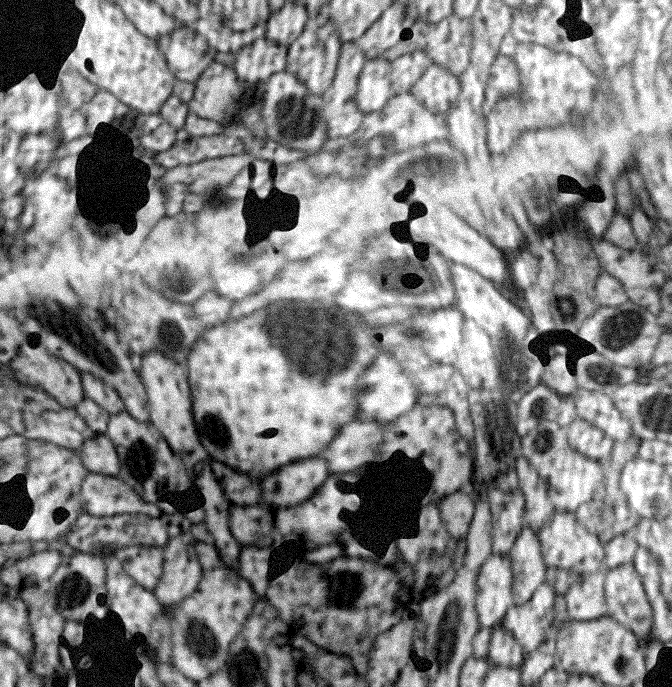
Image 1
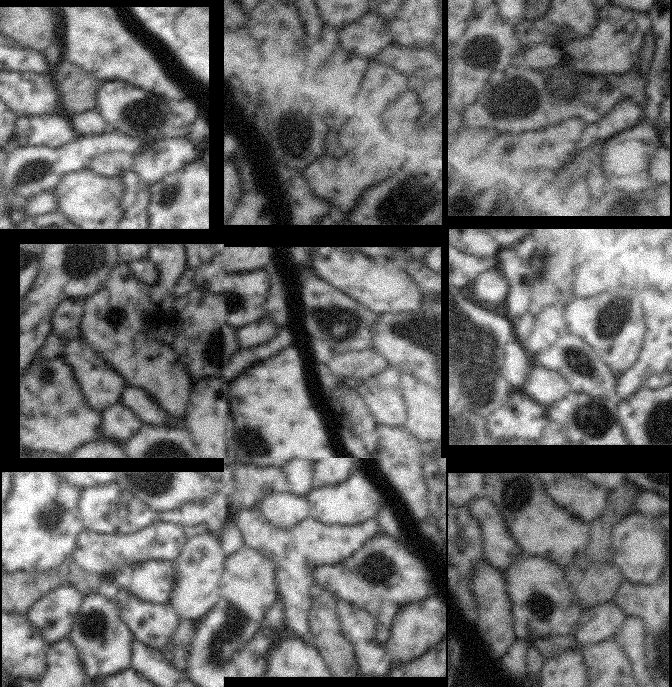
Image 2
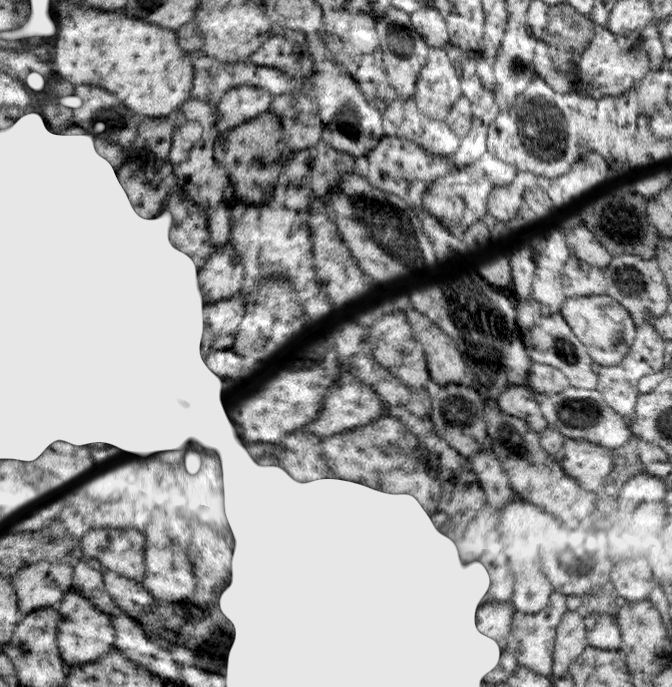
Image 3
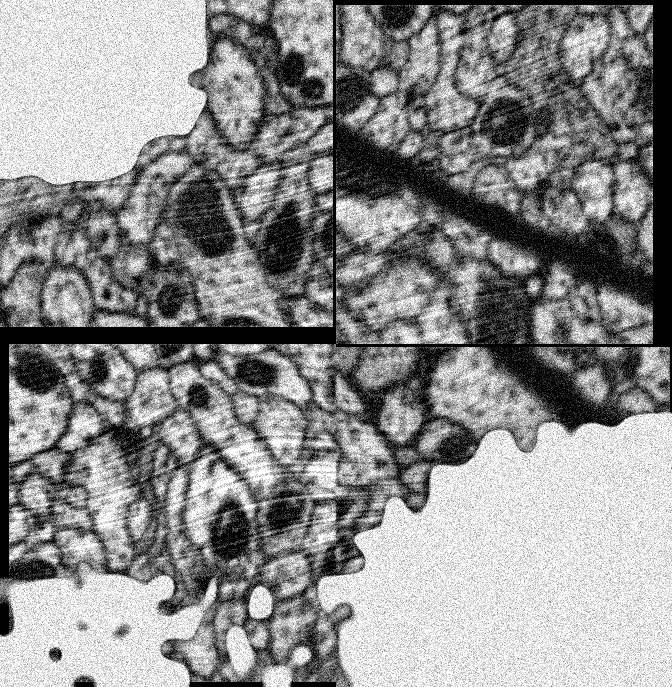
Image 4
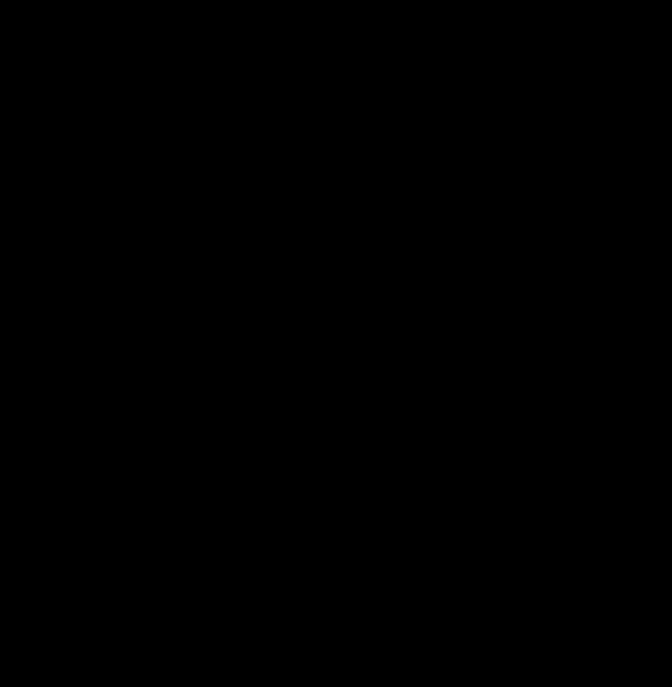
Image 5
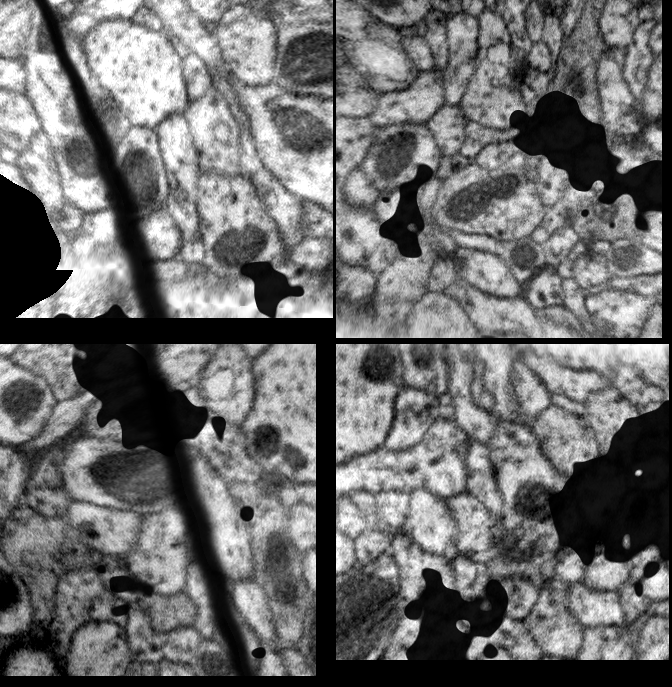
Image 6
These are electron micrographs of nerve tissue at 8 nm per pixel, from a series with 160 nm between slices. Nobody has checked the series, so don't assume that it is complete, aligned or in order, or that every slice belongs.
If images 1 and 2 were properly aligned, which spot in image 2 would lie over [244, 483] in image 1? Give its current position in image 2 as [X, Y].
[269, 461]

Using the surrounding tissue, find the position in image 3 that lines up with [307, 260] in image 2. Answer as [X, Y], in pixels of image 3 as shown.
[352, 237]

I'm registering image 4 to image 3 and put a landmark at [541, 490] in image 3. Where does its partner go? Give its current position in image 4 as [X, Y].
[233, 456]

